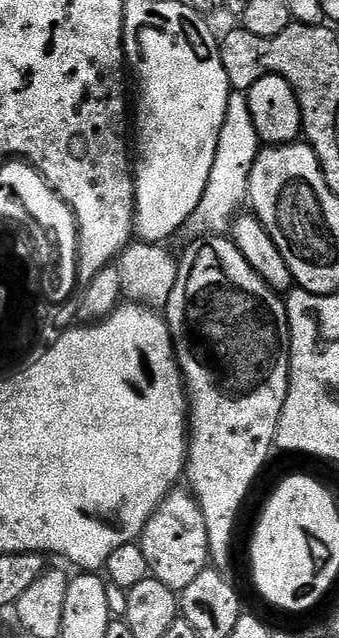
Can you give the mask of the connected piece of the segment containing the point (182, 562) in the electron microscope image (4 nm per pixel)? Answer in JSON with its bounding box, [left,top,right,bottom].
[141,490,211,594]

